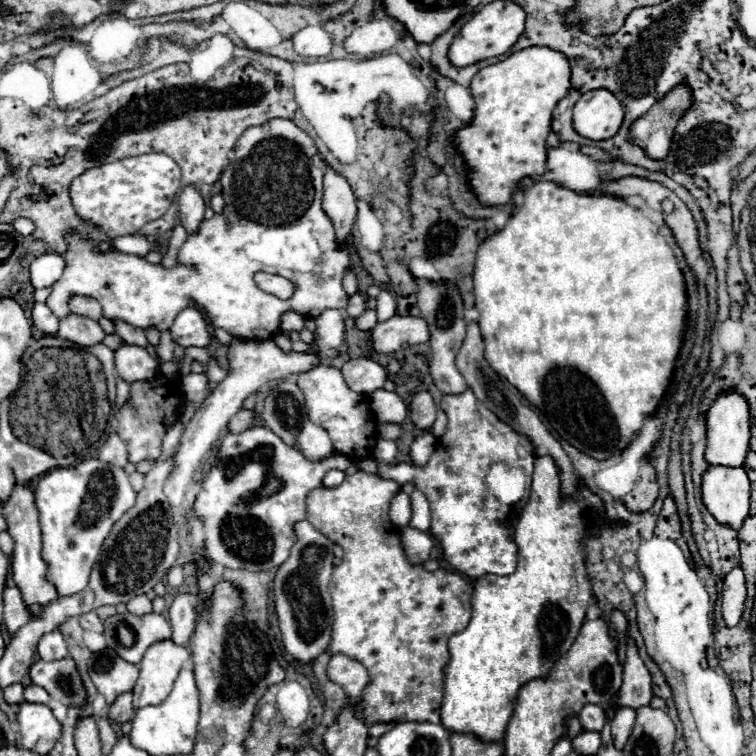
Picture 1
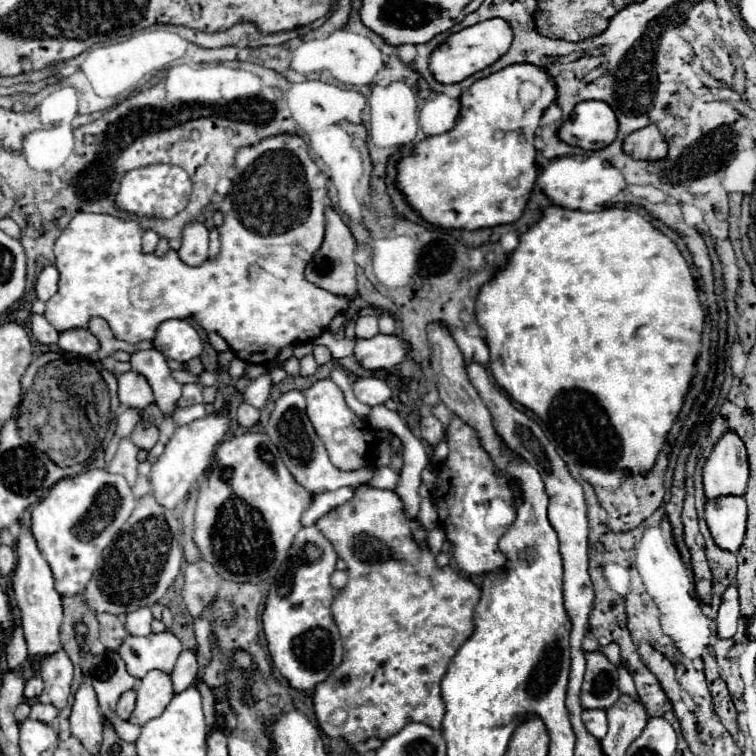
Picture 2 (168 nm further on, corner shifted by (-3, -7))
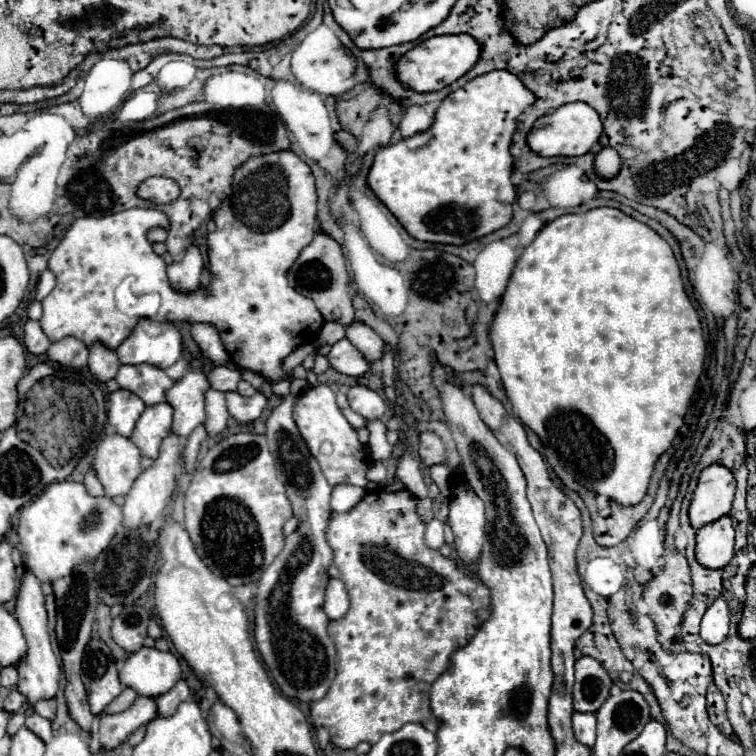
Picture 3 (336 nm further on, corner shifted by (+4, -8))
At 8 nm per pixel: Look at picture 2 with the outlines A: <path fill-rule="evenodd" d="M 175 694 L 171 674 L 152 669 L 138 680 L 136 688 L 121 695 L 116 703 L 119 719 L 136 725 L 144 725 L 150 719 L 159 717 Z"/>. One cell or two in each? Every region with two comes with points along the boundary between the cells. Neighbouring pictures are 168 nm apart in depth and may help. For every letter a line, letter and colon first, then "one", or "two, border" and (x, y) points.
A: two, border (135, 689), (135, 706), (129, 720)

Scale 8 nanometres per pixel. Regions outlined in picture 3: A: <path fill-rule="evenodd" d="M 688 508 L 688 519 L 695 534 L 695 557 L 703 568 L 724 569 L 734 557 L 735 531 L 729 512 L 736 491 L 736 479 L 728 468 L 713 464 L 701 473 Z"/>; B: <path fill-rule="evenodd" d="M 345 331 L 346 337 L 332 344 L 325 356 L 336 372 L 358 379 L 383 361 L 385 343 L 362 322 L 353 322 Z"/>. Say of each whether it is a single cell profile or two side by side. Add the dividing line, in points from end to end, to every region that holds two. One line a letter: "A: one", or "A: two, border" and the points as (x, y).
A: two, border (728, 515), (722, 515), (714, 522), (706, 523), (696, 531)
B: two, border (344, 337), (359, 352), (374, 367)

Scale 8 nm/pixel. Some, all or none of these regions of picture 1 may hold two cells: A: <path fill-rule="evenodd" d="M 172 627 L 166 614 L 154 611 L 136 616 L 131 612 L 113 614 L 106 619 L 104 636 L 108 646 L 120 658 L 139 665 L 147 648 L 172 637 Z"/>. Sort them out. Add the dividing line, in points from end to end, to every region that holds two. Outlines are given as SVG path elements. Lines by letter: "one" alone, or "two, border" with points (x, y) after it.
A: one

